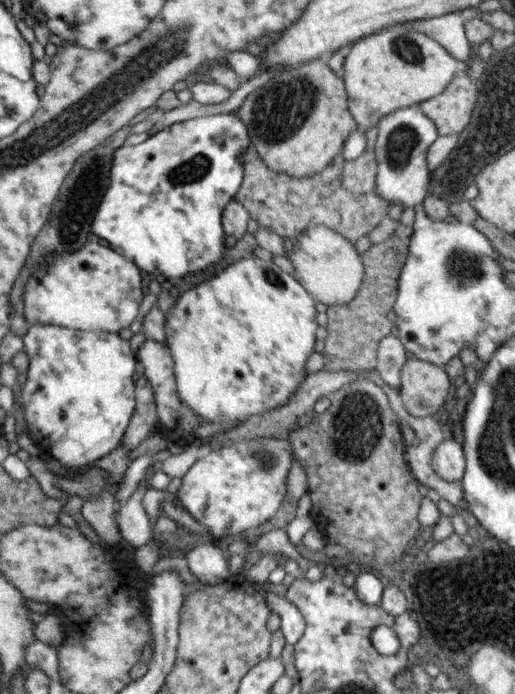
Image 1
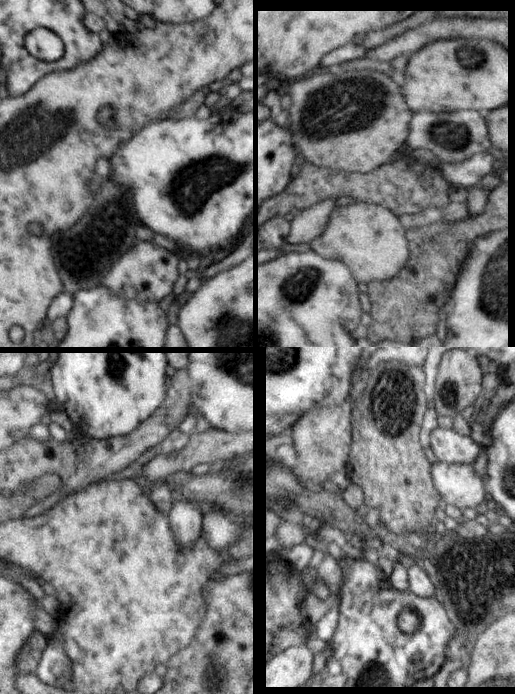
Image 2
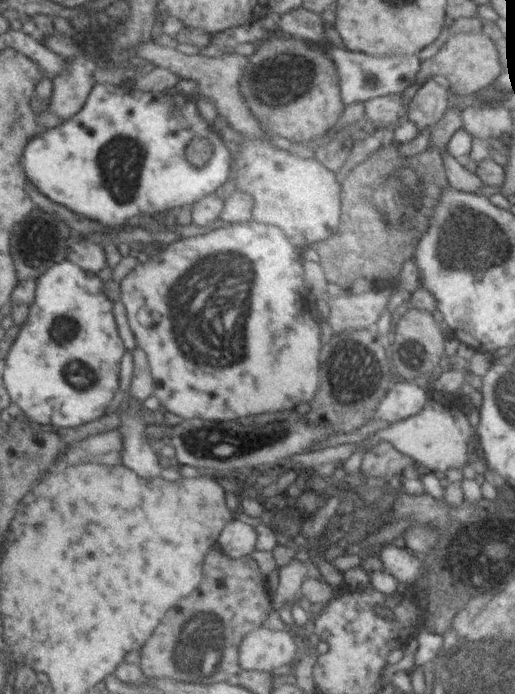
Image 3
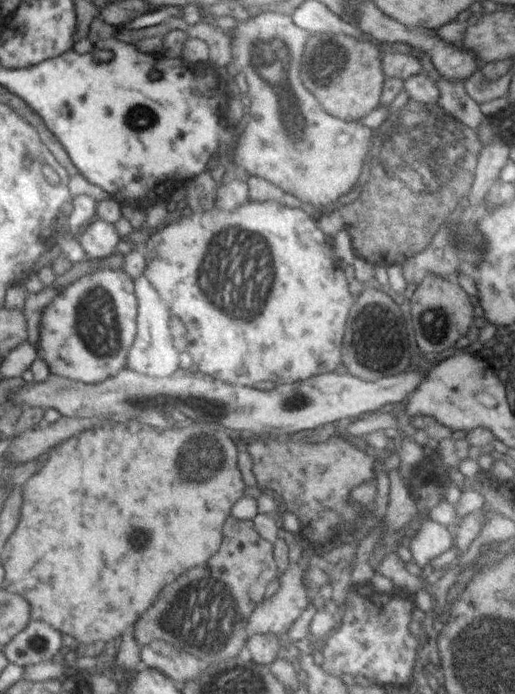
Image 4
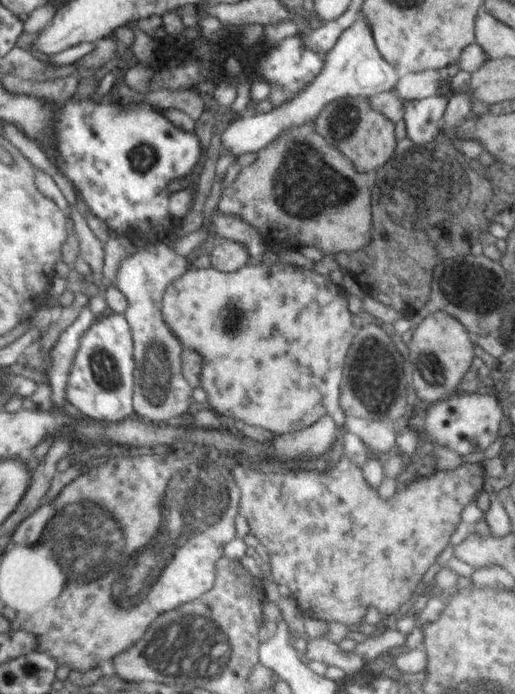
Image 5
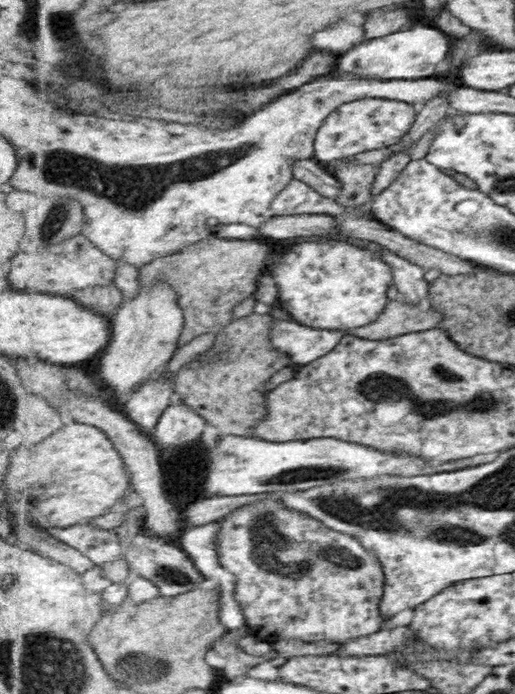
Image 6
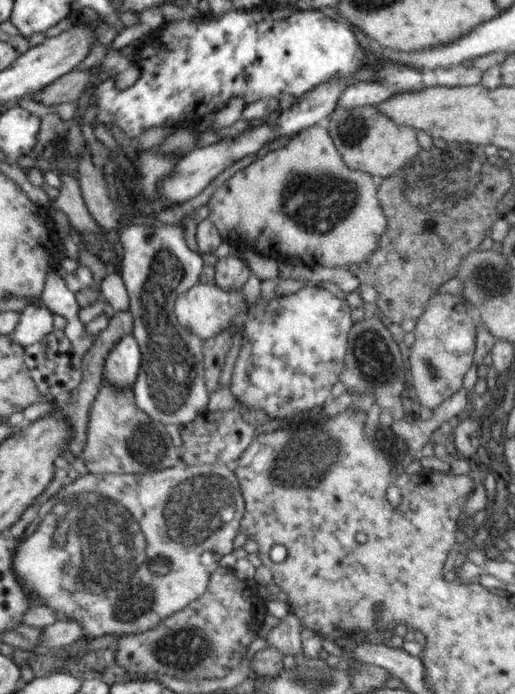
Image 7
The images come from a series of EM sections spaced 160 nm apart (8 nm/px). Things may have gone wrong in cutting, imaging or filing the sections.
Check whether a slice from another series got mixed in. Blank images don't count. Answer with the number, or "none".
6

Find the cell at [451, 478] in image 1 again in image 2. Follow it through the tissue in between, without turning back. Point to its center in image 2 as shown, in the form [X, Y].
[446, 445]

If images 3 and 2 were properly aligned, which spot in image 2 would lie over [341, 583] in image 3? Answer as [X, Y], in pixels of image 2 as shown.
[374, 603]

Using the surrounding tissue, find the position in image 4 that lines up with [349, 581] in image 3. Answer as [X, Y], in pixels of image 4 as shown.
[362, 554]

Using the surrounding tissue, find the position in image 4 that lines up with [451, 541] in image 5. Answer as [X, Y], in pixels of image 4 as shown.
[457, 495]

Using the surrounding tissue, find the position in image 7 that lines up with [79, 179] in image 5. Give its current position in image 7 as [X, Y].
[84, 187]

